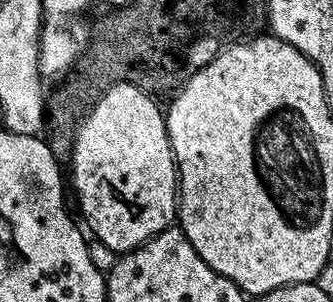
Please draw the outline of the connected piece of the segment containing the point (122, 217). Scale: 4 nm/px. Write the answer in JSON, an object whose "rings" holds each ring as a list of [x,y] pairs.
{"rings":[[[119,82],[117,85],[111,86],[106,95],[92,106],[90,114],[83,119],[81,128],[75,131],[73,149],[69,154],[75,161],[75,194],[79,197],[79,210],[83,213],[88,228],[95,233],[92,235],[97,236],[97,240],[101,244],[109,244],[109,248],[113,248],[116,255],[126,254],[128,250],[135,250],[142,242],[147,242],[161,231],[168,229],[177,218],[179,175],[175,169],[175,155],[171,153],[171,141],[167,135],[167,119],[161,106],[159,110],[159,106],[155,102],[158,101],[152,95],[146,94],[145,91],[137,86],[132,86],[129,82]]]}

